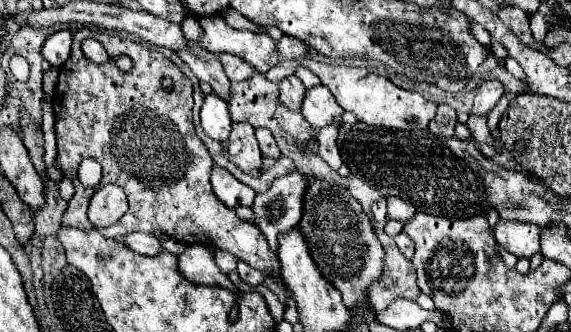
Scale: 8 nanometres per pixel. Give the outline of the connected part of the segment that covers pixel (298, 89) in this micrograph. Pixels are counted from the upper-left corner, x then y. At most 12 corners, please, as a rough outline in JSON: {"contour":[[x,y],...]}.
{"contour":[[294,74],[278,82],[280,102],[300,110],[306,88]]}

